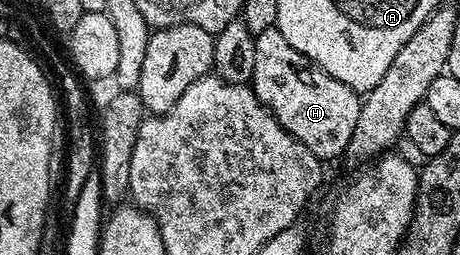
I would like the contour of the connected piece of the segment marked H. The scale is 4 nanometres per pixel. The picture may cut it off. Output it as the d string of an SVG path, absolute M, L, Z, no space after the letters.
M278 28L266 30L254 37L256 59L249 85L257 100L261 100L263 107L279 121L281 128L301 140L301 144L305 144L313 156L328 160L342 155L357 124L360 95L301 56L301 52L297 52L297 48L293 48L293 44L281 36Z

